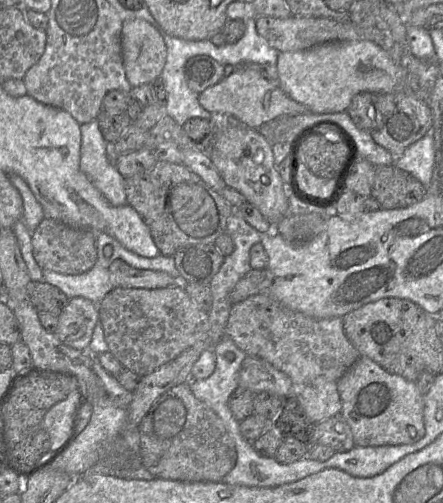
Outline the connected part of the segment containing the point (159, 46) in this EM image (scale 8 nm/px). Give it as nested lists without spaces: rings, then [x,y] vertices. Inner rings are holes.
[[[142,19],[124,20],[121,47],[126,78],[131,87],[158,79],[166,63],[167,49],[158,31]]]

